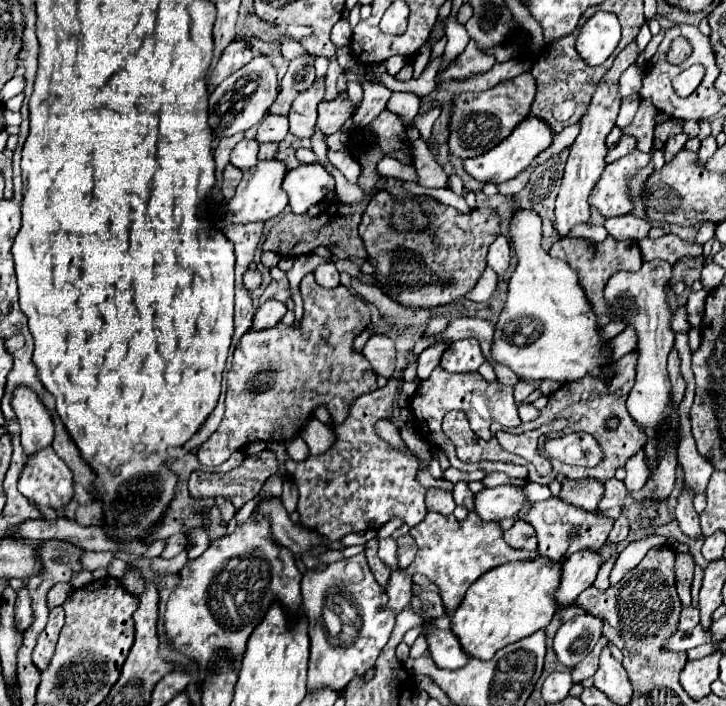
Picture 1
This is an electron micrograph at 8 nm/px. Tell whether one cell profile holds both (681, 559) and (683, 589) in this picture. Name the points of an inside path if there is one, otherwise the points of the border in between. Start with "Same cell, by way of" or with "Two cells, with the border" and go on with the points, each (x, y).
Same cell, by way of (681, 574)

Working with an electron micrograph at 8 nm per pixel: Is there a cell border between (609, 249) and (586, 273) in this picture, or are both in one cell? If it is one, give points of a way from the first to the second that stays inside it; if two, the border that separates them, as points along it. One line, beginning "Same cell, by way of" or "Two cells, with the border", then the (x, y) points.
Same cell, by way of (599, 268)

